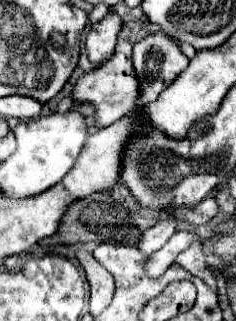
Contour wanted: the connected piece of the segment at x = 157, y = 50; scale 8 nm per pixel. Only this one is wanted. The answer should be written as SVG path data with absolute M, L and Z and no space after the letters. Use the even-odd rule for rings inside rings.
M166 34L144 36L134 44L132 60L138 84L142 84L142 96L134 108L136 112L146 108L146 104L152 104L156 96L188 66L188 58Z

